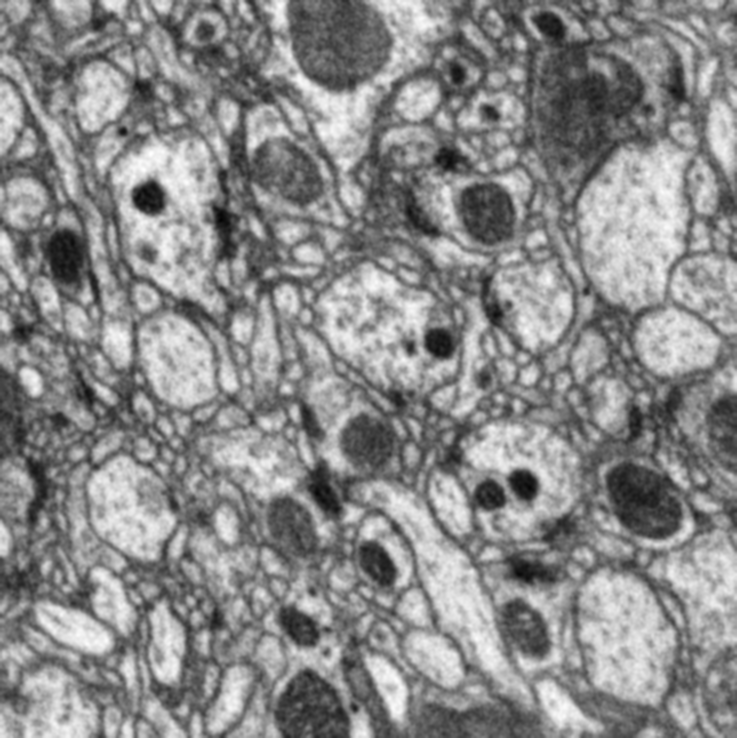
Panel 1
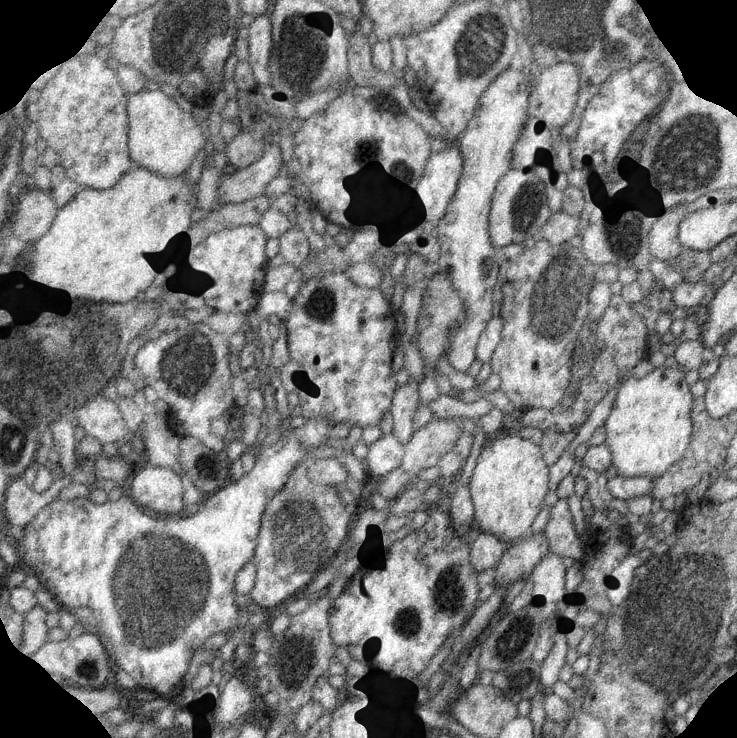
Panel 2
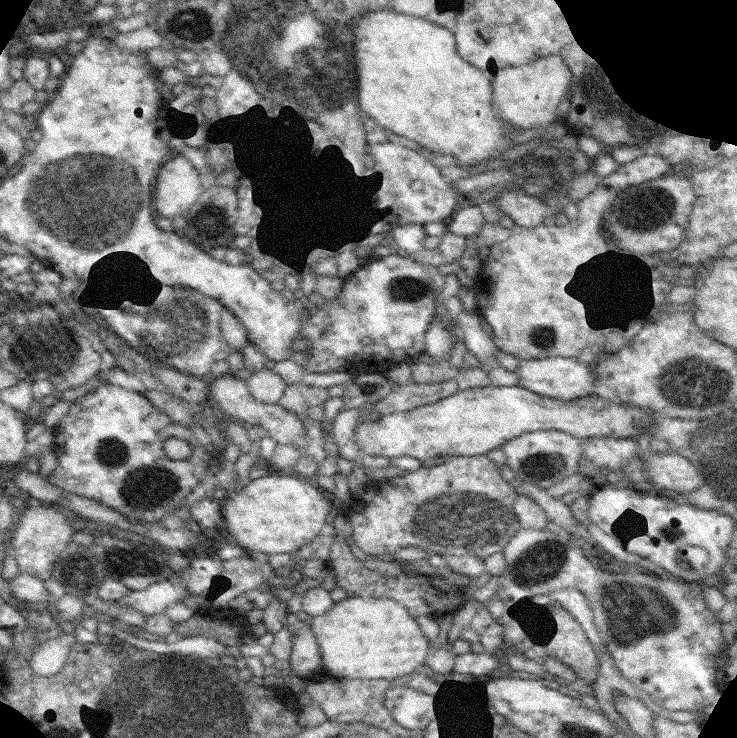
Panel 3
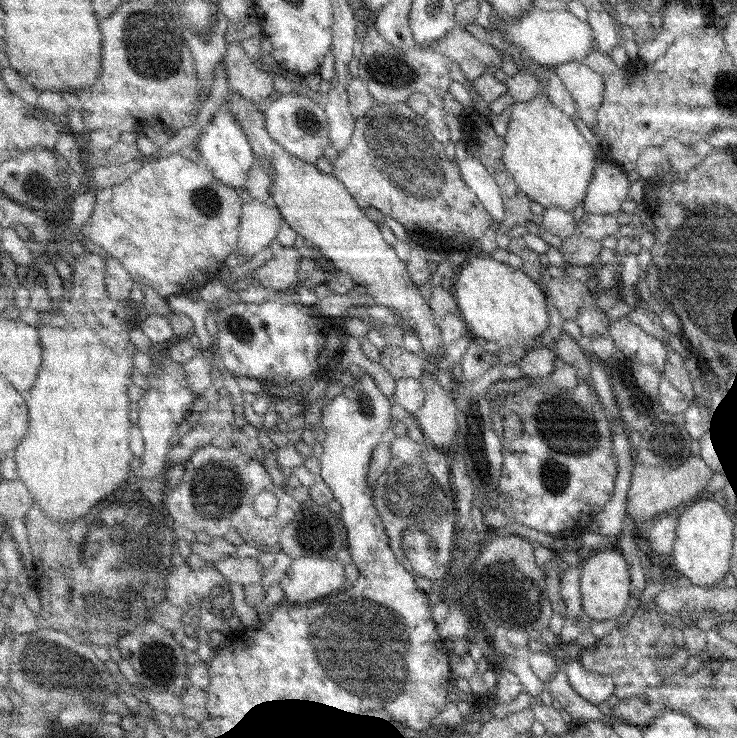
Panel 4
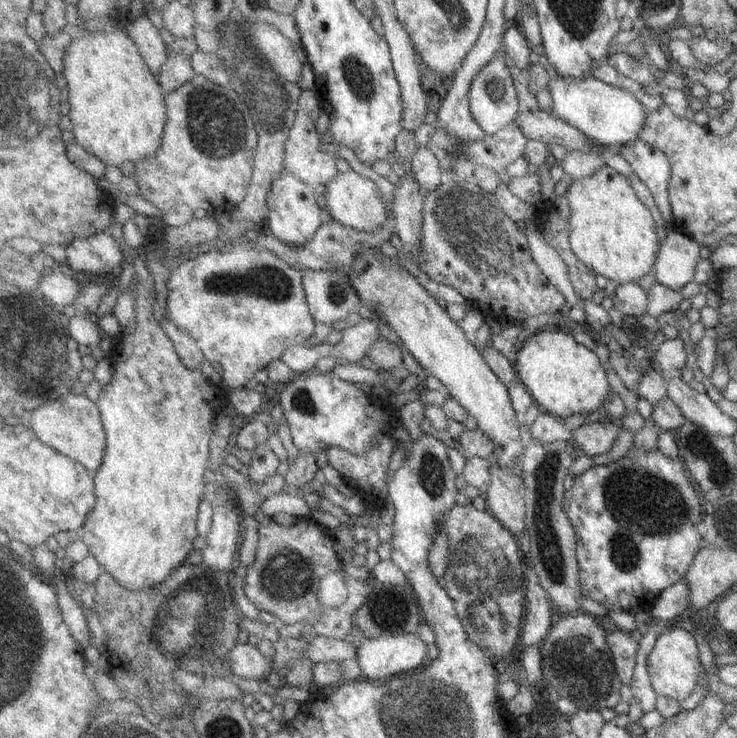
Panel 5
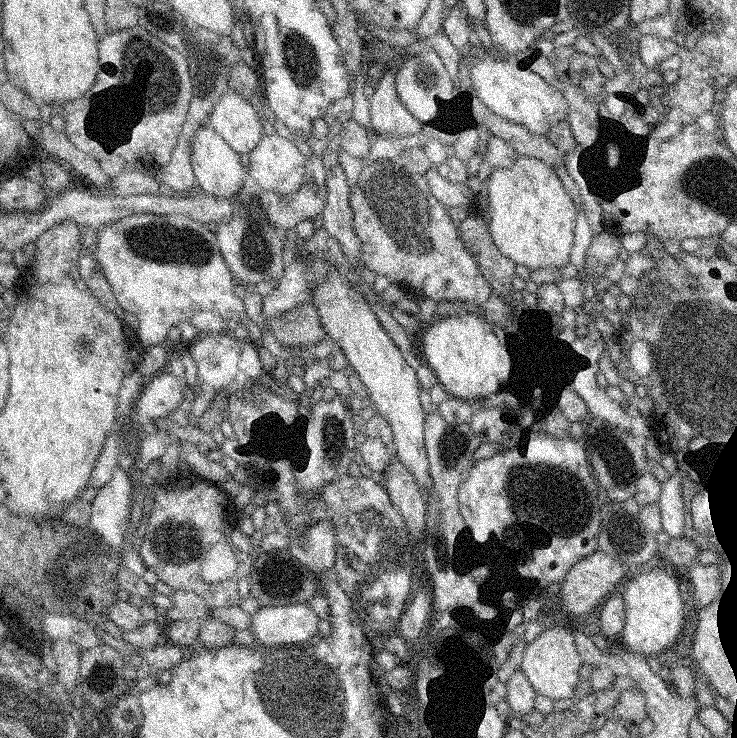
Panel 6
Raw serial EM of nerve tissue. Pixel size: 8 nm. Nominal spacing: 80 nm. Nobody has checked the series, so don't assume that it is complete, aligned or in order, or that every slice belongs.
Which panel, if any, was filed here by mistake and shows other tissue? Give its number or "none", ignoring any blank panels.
none

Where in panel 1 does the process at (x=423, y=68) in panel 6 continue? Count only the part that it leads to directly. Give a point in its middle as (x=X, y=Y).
(x=225, y=709)

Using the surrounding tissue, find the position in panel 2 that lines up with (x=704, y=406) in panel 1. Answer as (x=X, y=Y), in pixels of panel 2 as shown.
(x=190, y=75)

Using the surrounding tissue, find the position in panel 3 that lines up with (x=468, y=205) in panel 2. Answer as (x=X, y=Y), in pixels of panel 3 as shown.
(x=528, y=412)

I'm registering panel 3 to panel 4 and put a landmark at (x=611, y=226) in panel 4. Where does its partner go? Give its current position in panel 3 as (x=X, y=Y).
(x=282, y=644)

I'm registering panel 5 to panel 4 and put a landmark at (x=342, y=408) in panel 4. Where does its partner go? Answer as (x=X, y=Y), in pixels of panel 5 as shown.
(x=415, y=487)

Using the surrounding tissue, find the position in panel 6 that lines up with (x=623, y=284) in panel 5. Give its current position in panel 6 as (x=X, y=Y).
(x=544, y=279)

